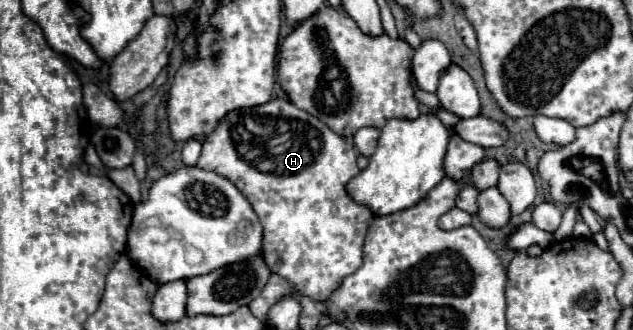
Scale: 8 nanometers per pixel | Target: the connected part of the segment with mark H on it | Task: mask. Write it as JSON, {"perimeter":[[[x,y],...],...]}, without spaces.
{"perimeter":[[[275,98],[267,104],[227,114],[215,132],[203,138],[203,152],[197,166],[225,176],[251,202],[263,226],[263,258],[267,266],[271,272],[287,278],[301,294],[315,302],[325,302],[341,286],[343,278],[363,264],[361,248],[375,216],[347,192],[349,180],[361,172],[357,168],[355,146],[289,100]]]}

